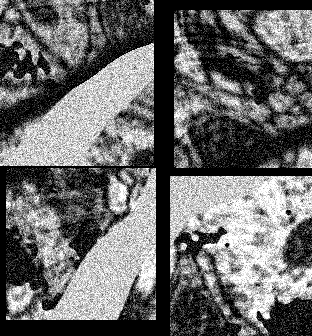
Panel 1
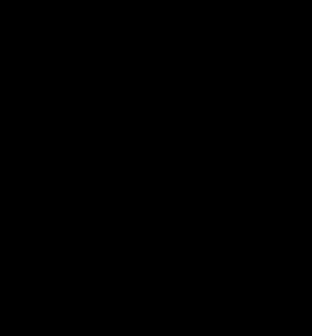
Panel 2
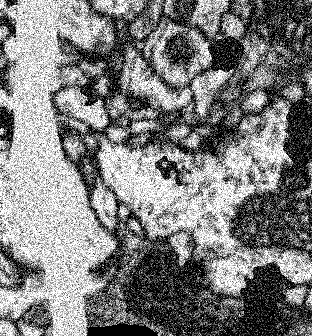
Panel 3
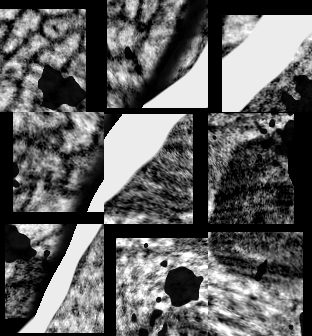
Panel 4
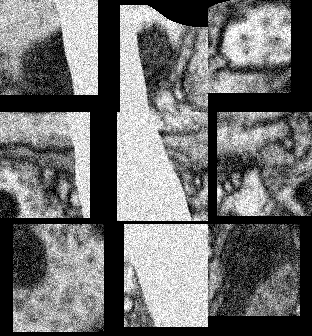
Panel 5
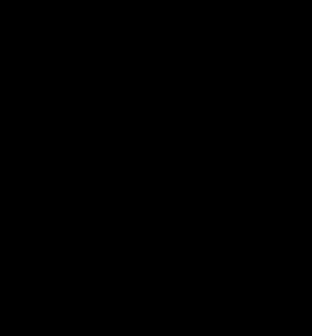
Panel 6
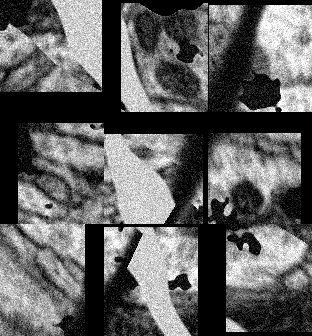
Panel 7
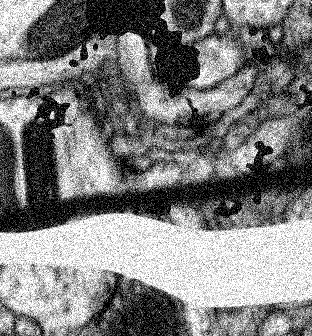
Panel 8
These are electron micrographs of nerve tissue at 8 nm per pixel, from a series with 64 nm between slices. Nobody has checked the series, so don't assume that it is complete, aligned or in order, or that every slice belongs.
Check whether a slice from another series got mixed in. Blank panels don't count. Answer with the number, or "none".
4

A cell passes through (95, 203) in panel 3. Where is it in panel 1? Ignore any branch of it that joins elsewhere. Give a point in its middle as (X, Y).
(118, 195)

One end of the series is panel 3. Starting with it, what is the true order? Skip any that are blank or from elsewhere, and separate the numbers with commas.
3, 7, 8, 1, 5

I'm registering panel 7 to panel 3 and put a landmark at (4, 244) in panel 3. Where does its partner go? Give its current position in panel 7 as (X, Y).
(45, 335)

